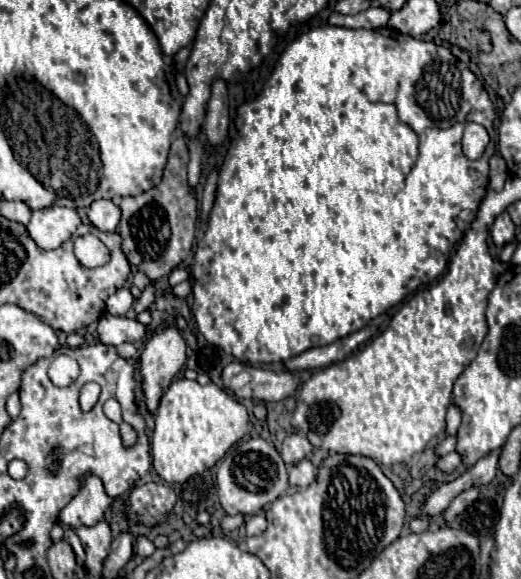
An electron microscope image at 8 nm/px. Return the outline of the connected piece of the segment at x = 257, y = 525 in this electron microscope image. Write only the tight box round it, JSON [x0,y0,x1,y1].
[245,514,267,536]

